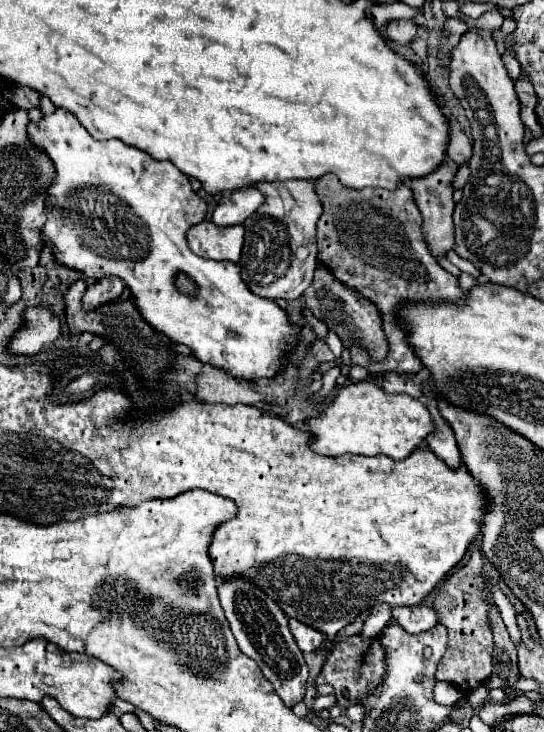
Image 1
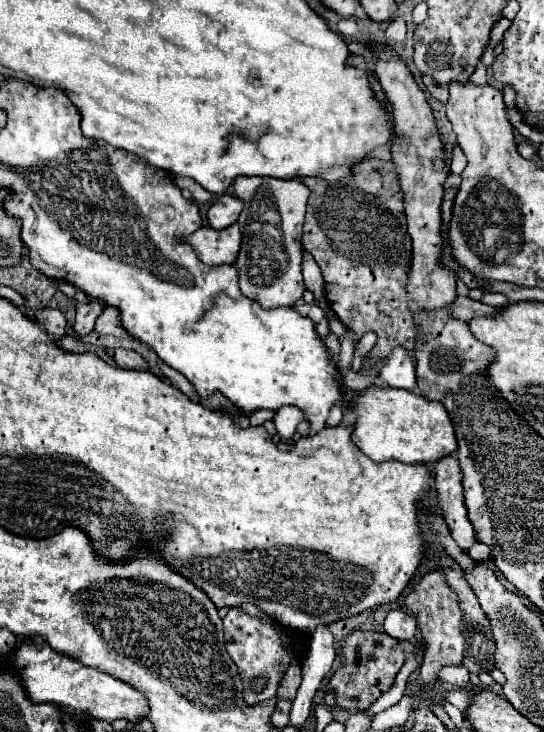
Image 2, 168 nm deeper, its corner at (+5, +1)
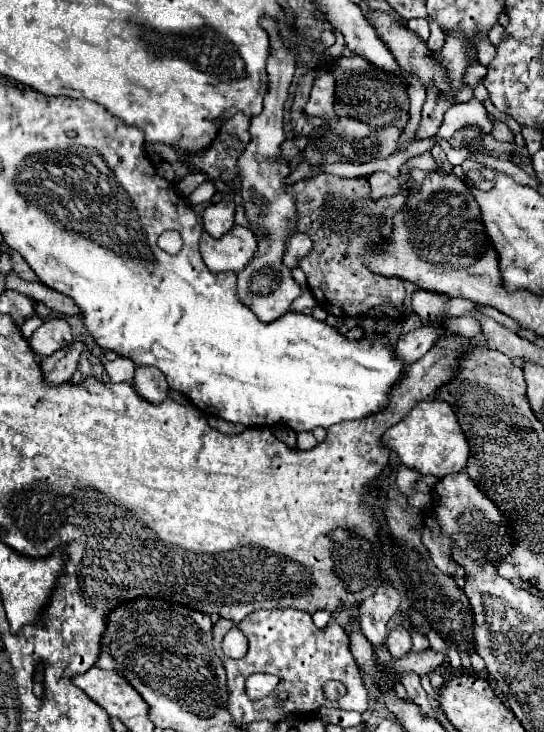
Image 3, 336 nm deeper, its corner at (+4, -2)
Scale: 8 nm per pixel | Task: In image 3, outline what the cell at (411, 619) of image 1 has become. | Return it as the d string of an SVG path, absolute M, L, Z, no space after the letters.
M402 626L394 628L394 630L388 634L388 638L386 638L386 646L388 646L392 658L402 658L402 656L408 654L410 648L412 648L410 630L406 630L406 628L402 628Z

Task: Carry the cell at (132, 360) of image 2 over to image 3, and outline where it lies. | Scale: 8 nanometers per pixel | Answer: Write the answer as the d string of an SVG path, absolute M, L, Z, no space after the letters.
M138 366L132 382L144 398L152 400L152 404L158 404L160 400L168 398L168 382L166 382L166 376L158 368Z

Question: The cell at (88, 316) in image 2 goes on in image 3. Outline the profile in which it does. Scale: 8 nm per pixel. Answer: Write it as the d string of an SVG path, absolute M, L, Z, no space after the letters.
M72 342L70 346L54 352L48 358L42 358L40 366L44 368L44 378L50 384L62 384L66 380L72 380L74 372L76 372L76 364L78 364L78 356L82 354L82 350L86 348L84 342Z

